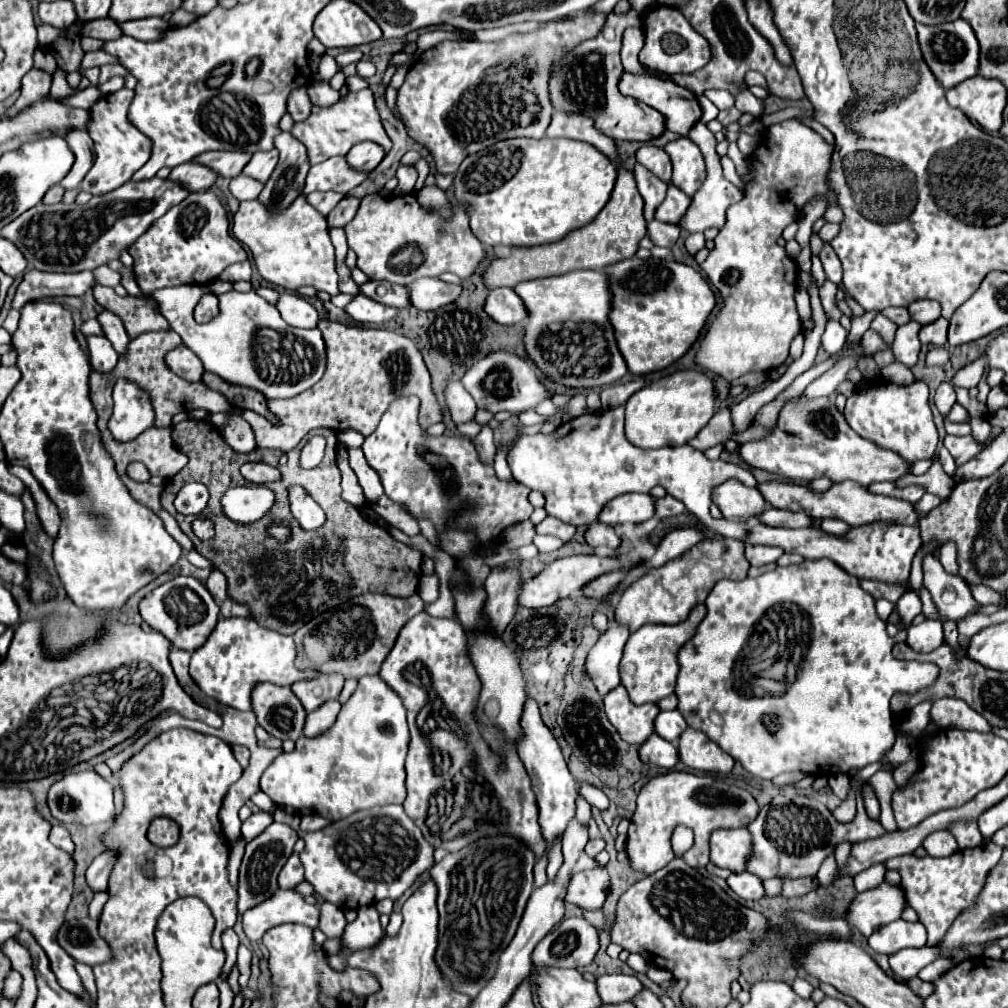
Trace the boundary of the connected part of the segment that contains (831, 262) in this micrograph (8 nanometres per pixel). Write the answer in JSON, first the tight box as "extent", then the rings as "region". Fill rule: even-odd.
{"extent":[819,243,841,283],"region":[[[823,243],[823,249],[819,253],[819,259],[823,263],[823,269],[827,273],[827,279],[833,281],[833,283],[841,283],[841,263],[833,251],[833,247],[829,243]]]}

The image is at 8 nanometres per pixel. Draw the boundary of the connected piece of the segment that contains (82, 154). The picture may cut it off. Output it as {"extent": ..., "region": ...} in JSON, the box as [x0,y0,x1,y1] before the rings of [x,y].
{"extent":[63,129,93,189],"region":[[[71,129],[65,135],[65,141],[69,143],[71,151],[75,153],[75,163],[71,171],[67,173],[67,179],[63,179],[63,189],[75,189],[87,175],[87,171],[93,167],[93,139],[85,129]]]}

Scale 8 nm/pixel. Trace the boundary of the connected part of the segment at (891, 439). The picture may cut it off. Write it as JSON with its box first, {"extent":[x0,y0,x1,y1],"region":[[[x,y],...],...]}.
{"extent":[845,381,939,463],"region":[[[877,381],[857,389],[851,397],[847,397],[845,419],[859,435],[879,443],[881,447],[893,449],[911,463],[919,459],[931,459],[939,443],[933,413],[929,409],[929,387],[923,381],[913,381],[911,385]]]}

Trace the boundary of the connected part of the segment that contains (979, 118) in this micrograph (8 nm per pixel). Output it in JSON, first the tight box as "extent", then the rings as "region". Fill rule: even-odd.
{"extent":[947,77,1007,133],"region":[[[971,77],[947,91],[951,107],[961,109],[971,121],[979,123],[985,131],[997,133],[1001,129],[1001,115],[1007,103],[1007,91],[997,79]]]}

